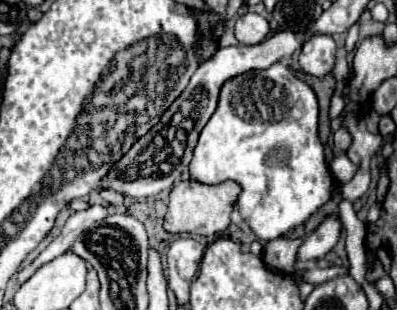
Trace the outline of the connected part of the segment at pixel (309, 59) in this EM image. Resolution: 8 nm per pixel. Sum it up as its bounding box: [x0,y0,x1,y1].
[299,36,335,78]

